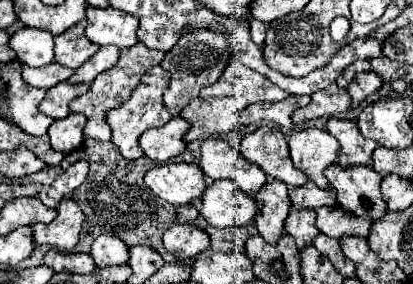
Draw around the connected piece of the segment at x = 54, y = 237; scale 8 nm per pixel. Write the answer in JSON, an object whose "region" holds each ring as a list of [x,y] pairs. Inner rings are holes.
{"region":[[[63,198],[57,212],[59,216],[51,224],[33,226],[33,240],[37,246],[49,244],[61,252],[71,252],[79,242],[79,232],[85,216],[71,198]]]}

